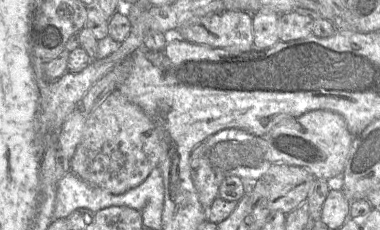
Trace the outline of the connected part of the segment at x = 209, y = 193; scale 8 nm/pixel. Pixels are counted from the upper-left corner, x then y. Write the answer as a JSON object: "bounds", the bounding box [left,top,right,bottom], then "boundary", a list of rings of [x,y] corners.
{"bounds":[193,128,272,210],"boundary":[[[238,128],[223,129],[204,141],[200,164],[193,170],[194,186],[204,209],[208,210],[219,197],[220,184],[226,177],[237,176],[241,179],[253,180],[262,178],[272,164],[268,159],[268,150],[269,145],[264,137]]]}

